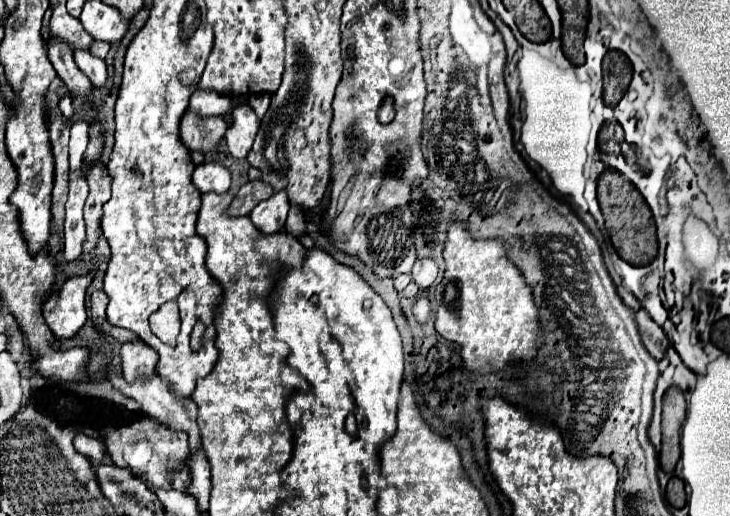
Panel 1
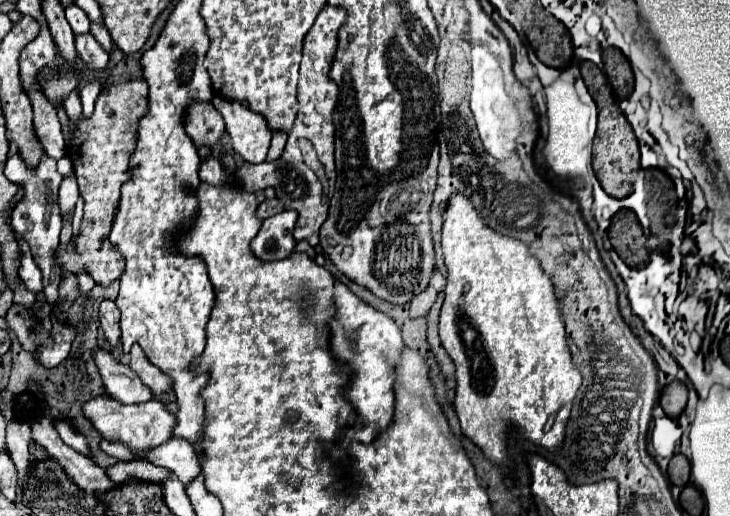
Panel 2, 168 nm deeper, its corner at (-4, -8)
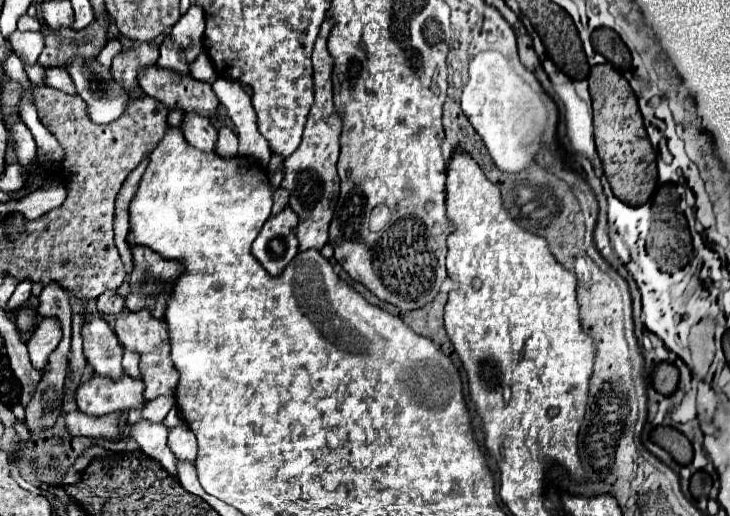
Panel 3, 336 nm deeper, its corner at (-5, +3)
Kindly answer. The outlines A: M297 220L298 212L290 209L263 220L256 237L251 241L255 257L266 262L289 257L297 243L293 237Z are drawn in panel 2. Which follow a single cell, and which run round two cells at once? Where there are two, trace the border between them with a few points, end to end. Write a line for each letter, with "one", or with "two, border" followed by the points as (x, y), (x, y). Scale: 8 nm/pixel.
A: one

